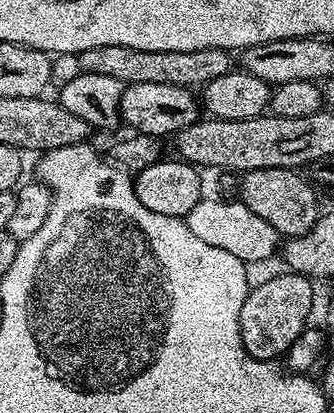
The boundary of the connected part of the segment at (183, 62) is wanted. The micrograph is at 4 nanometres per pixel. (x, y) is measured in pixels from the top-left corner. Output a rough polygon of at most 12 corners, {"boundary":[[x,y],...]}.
{"boundary":[[109,45],[77,54],[78,68],[123,86],[185,89],[231,72],[225,49],[140,51]]}

